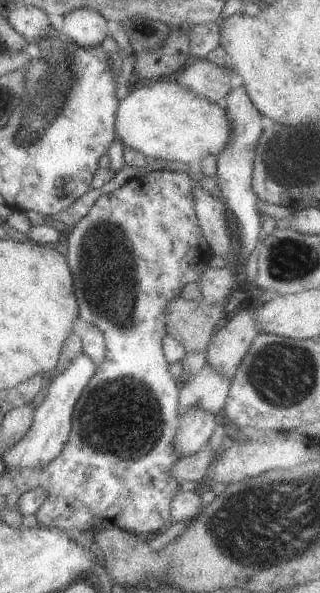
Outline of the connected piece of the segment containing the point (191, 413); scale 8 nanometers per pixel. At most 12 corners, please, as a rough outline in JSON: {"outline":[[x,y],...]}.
{"outline":[[196,407],[183,412],[173,448],[180,459],[205,446],[216,416]]}

